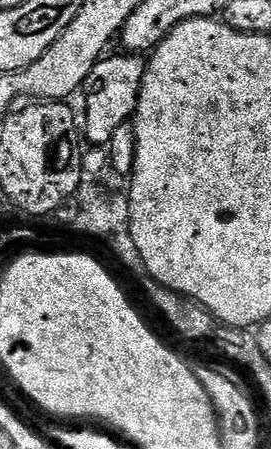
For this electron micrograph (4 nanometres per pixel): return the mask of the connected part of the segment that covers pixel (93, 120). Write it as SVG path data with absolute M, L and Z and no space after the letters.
M121 53L115 58L106 56L99 60L92 68L84 87L86 98L84 138L87 143L90 141L92 145L102 148L109 147L116 128L133 119L138 108L142 81L146 75L146 62L137 53Z

